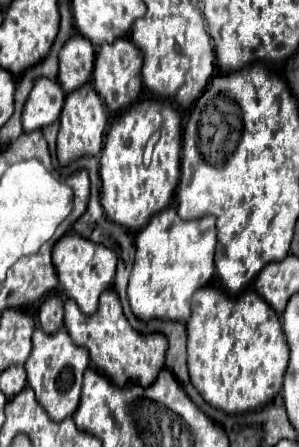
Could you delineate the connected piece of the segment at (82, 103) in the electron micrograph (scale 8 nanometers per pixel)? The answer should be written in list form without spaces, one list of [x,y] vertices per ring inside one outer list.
[[[84,84],[76,92],[66,94],[64,110],[60,116],[60,132],[58,132],[58,162],[60,166],[68,166],[70,162],[82,156],[98,156],[104,146],[104,132],[106,132],[106,106],[92,88],[92,84]]]

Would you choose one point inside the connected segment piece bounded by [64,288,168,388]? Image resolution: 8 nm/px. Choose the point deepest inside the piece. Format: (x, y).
(117, 351)

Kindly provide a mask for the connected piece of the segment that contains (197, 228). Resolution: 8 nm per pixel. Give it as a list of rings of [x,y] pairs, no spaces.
[[[166,208],[136,234],[136,260],[128,284],[128,300],[138,320],[170,320],[186,322],[190,302],[196,290],[204,288],[214,276],[216,220],[204,216],[198,220],[182,220],[174,208]]]

